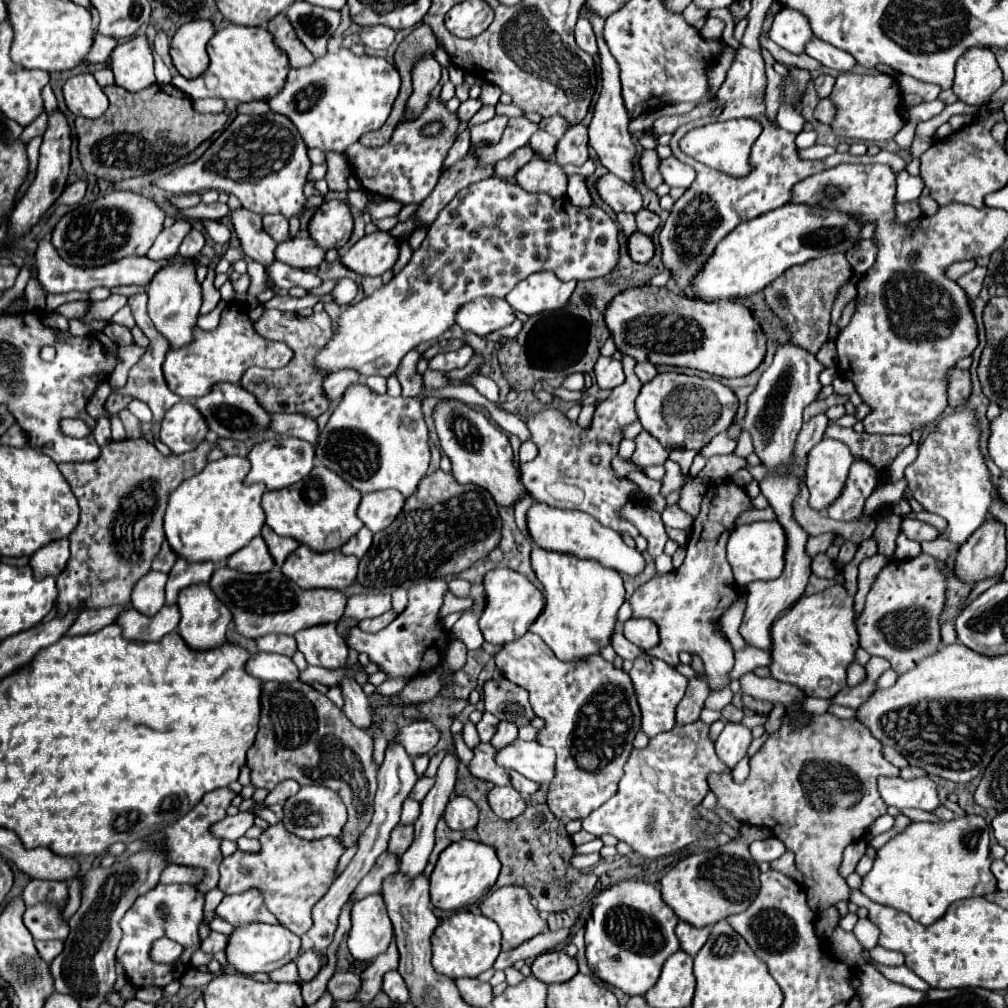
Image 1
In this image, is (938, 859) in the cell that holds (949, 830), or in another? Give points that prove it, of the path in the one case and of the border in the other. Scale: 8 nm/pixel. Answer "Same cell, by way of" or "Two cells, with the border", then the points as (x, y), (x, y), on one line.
Same cell, by way of (944, 845)

